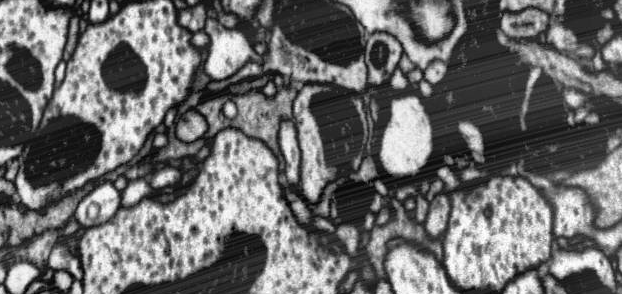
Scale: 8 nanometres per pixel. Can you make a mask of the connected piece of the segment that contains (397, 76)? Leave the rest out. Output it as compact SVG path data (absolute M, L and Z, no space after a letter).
M397 68L396 71L394 71L394 75L390 77L390 87L392 87L394 91L404 91L408 85L410 85L410 83L408 83L406 75Z

